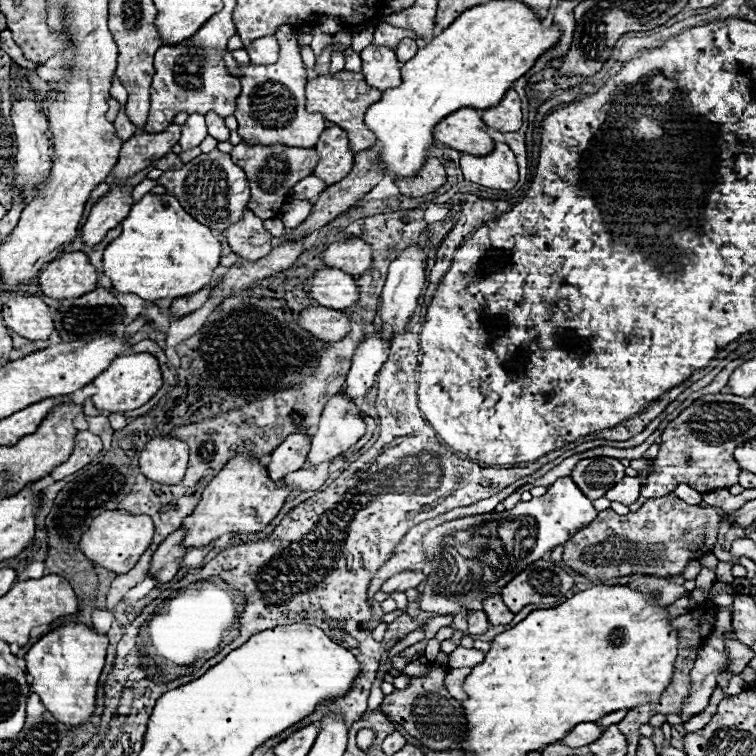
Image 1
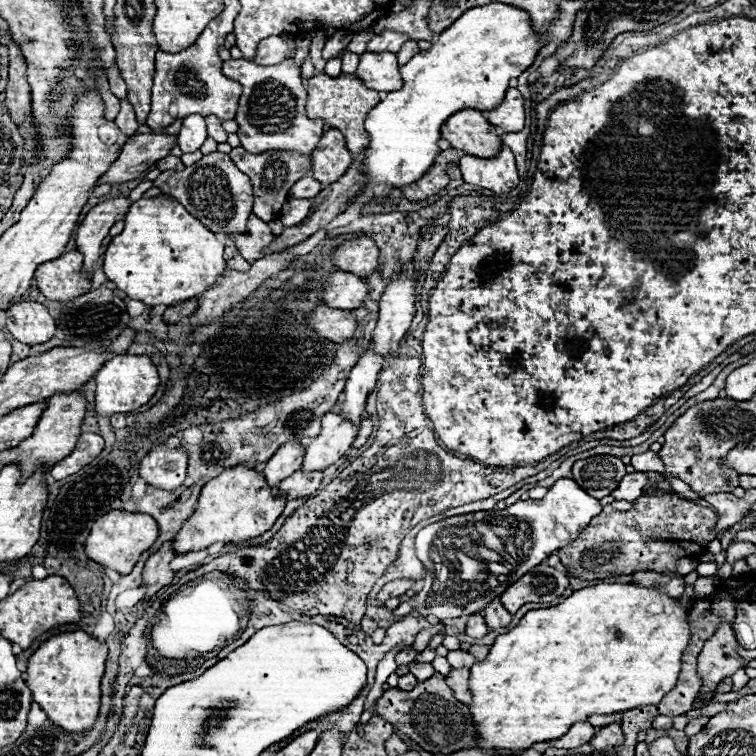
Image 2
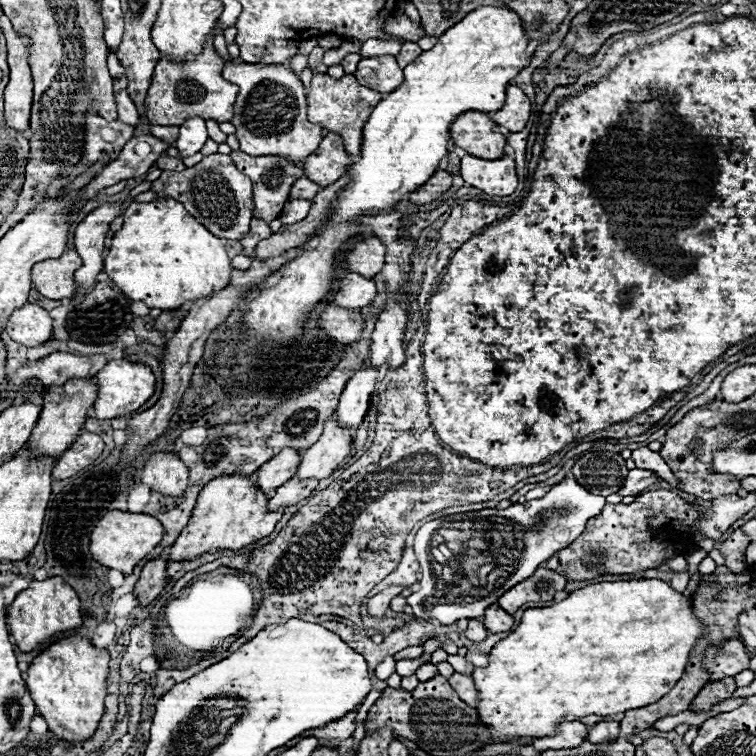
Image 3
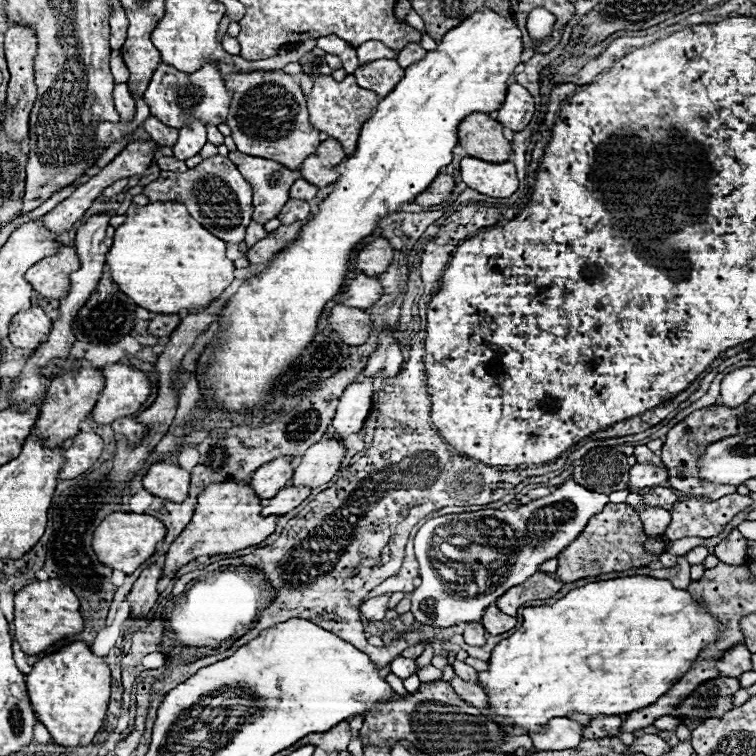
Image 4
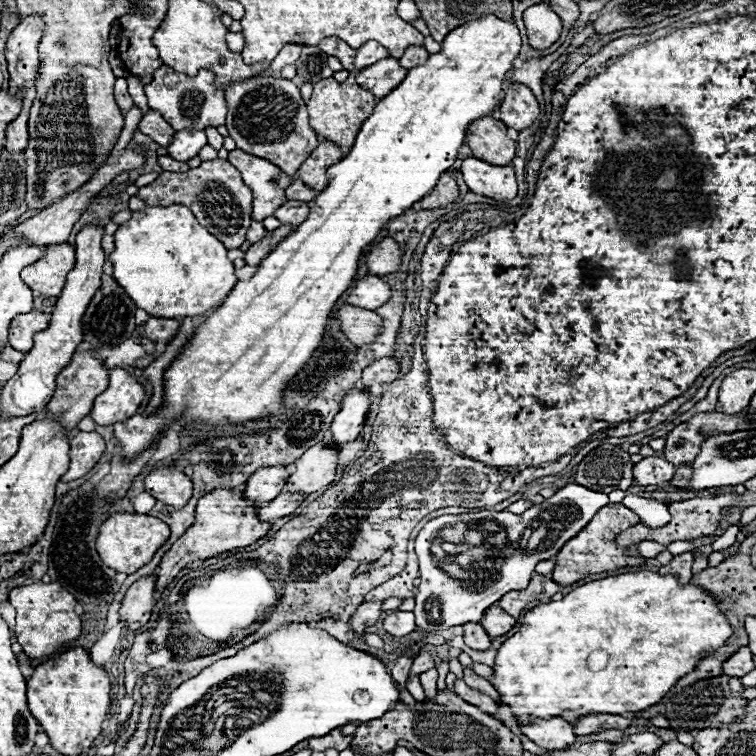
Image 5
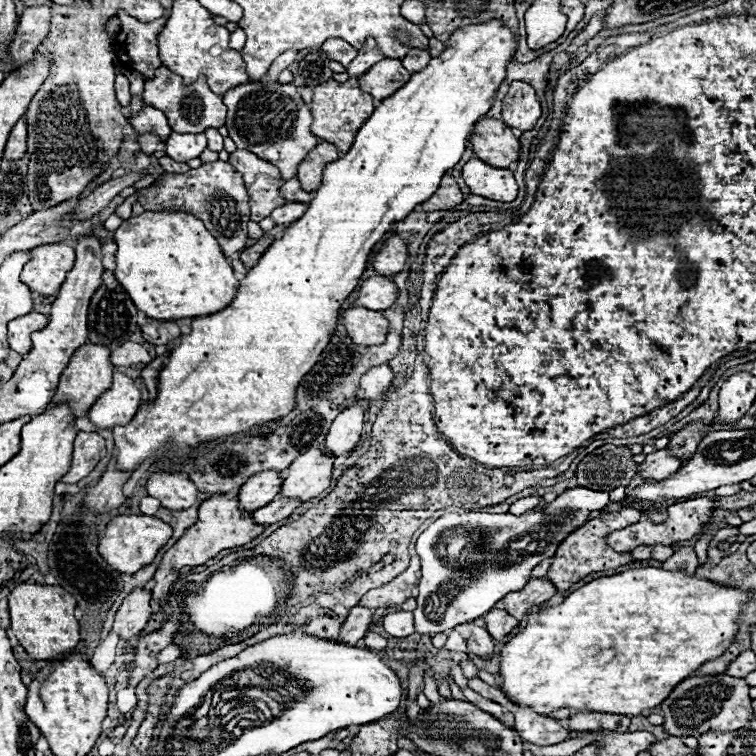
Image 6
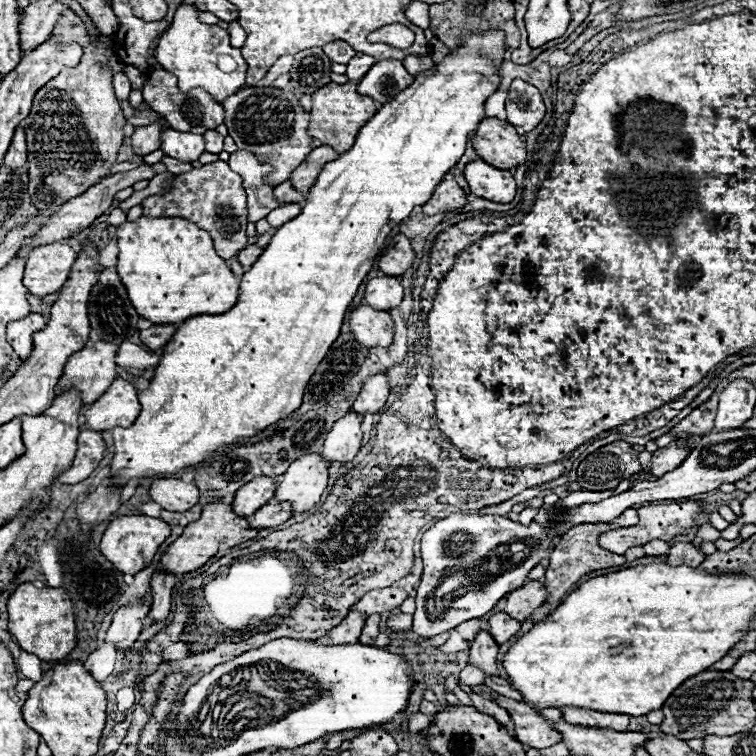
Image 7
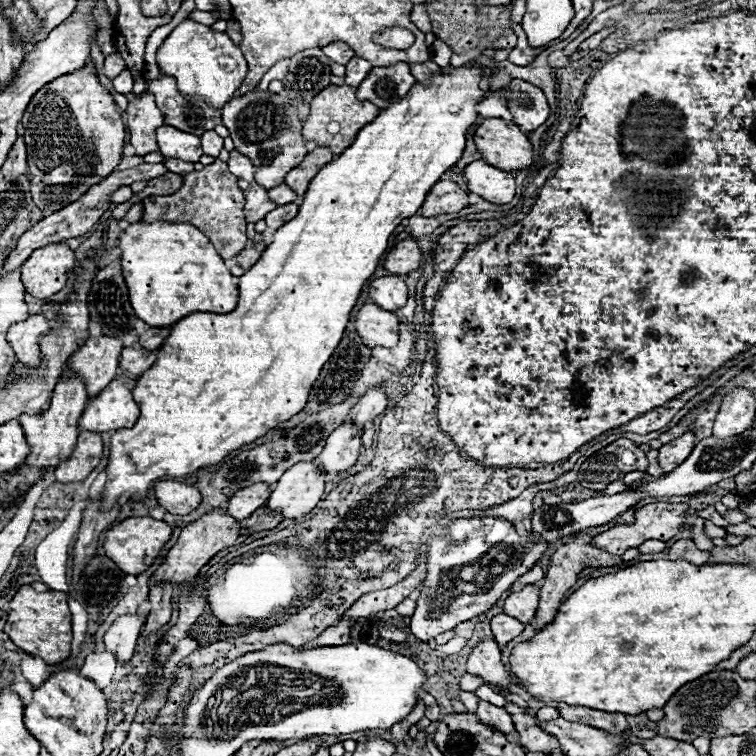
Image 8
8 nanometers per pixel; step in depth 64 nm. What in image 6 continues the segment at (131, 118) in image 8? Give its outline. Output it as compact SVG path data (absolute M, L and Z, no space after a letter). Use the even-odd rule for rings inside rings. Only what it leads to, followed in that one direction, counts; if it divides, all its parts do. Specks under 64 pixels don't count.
M144 132L144 134L138 134L138 146L140 146L140 150L144 152L144 154L152 154L152 152L156 152L156 150L162 150L162 142L160 142L160 138L156 136L156 134L152 134L152 132Z

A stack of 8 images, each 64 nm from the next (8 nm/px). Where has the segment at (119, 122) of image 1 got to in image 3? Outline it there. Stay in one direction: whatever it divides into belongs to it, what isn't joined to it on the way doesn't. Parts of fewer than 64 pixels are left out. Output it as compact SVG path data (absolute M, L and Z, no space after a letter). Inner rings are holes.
M126 90L116 92L116 104L118 104L118 120L124 124L138 124L138 112L134 102L130 100Z

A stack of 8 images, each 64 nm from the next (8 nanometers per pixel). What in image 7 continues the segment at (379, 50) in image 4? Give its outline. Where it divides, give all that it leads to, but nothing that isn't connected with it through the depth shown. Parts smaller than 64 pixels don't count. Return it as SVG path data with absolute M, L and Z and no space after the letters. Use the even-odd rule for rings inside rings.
M398 23L384 26L370 33L367 38L369 42L383 42L400 49L411 46L414 39L414 33L406 26ZM356 54L350 62L348 62L348 80L350 82L360 82L364 78L364 74L376 64L376 58L366 56L366 54Z

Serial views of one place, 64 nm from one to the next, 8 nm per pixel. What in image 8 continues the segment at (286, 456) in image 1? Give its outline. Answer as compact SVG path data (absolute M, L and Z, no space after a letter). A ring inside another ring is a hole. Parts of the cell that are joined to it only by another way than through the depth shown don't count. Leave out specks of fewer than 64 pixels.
M252 484L240 492L236 492L228 500L228 516L234 516L236 520L246 520L256 512L260 506L268 502L268 496L272 492L270 484Z

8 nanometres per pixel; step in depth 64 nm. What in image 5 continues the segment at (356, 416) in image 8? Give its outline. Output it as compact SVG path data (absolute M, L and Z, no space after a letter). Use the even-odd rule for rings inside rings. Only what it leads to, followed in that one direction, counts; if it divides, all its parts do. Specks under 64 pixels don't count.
M382 358L364 368L362 372L362 386L370 390L374 384L388 384L398 378L398 364L392 358Z

